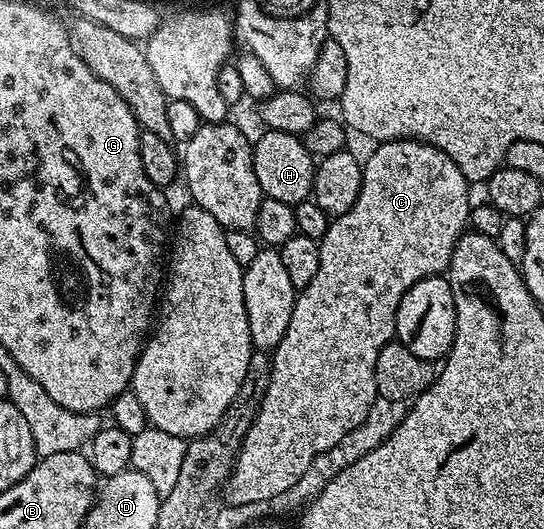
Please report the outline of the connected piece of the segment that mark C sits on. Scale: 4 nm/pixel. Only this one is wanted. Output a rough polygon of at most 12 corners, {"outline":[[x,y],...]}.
{"outline":[[379,142],[318,242],[224,486],[289,495],[365,424],[412,284],[471,183]]}

